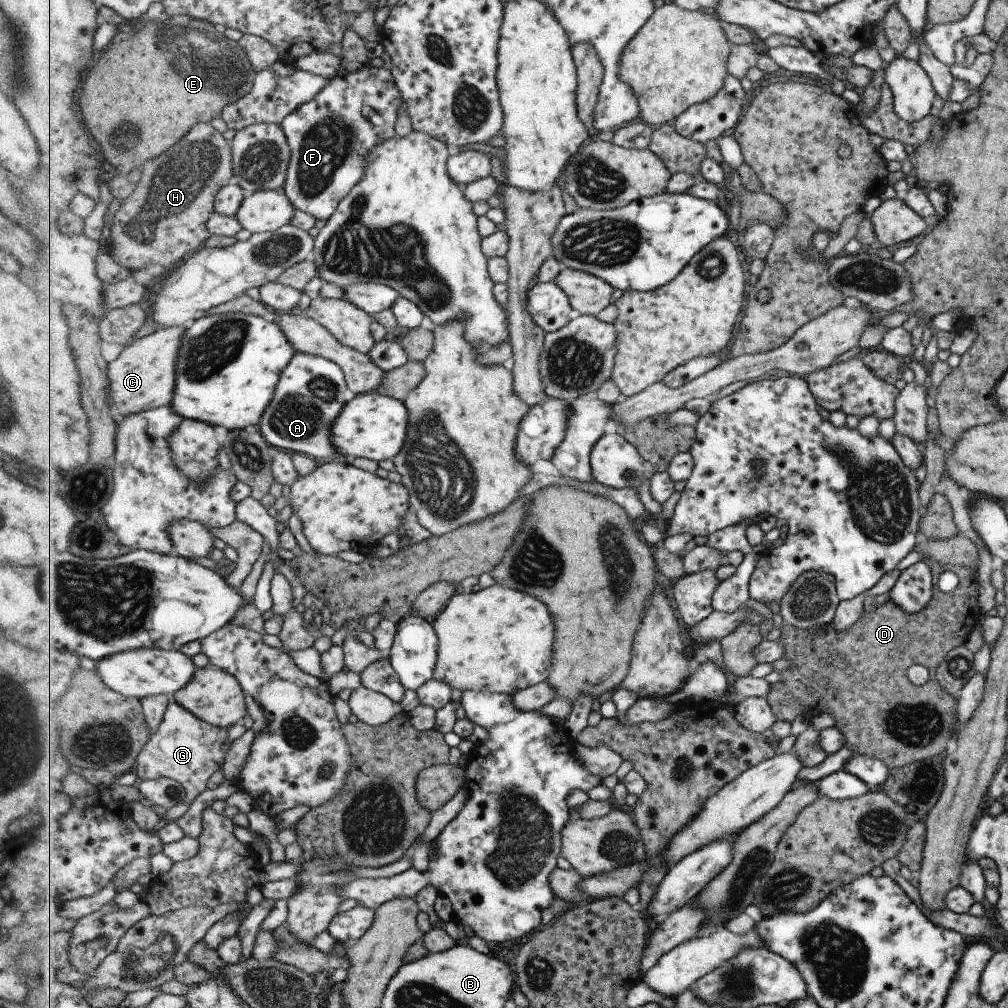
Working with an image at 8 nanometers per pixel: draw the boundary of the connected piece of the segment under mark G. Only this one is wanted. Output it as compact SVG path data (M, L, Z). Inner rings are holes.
M177 701L168 705L160 728L150 738L134 769L138 781L168 777L177 780L185 788L185 800L158 816L158 822L164 819L176 820L186 812L195 796L206 790L206 780L222 768L225 754L232 748L232 741L227 729L201 721Z

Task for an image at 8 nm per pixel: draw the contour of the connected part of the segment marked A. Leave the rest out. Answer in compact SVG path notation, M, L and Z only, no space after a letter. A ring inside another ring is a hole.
M299 353L290 363L290 367L282 373L274 398L262 417L259 425L262 436L267 443L277 450L302 453L315 460L341 460L345 456L339 453L332 441L332 429L340 418L344 407L355 398L355 394L348 388L343 370L331 360L324 357Z

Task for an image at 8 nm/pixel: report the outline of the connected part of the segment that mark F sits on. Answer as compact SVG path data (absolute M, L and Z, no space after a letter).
M366 67L353 73L340 72L333 77L313 100L291 112L283 120L292 156L286 186L283 191L295 209L309 213L315 219L329 221L338 211L339 204L363 181L368 170L368 157L397 134L399 108L403 104L395 76L390 70Z

